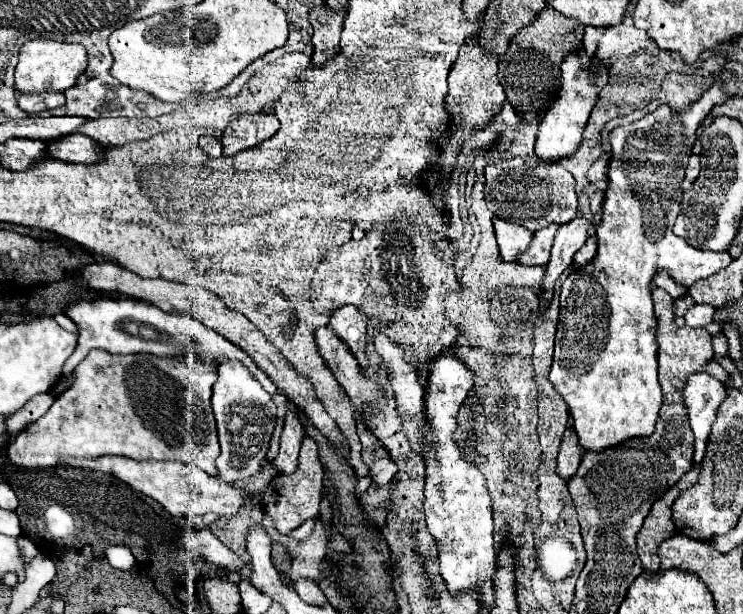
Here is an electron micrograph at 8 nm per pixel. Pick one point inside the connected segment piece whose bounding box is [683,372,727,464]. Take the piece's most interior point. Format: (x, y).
(703, 394)

